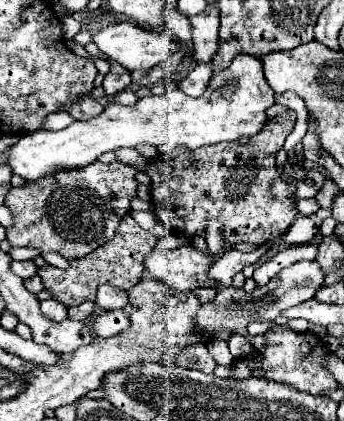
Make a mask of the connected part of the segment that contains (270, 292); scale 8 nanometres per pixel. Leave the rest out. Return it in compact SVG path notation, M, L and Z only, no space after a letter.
M299 261L283 271L279 271L265 287L255 289L253 293L243 293L241 289L233 289L233 287L225 287L221 289L221 293L217 293L217 297L211 303L205 303L199 311L197 311L197 325L205 331L205 337L213 337L213 333L221 327L227 327L235 333L243 331L247 333L247 325L251 321L273 321L275 317L281 315L283 309L295 307L299 303L309 301L315 291L321 287L325 279L325 271L319 267L317 261Z

